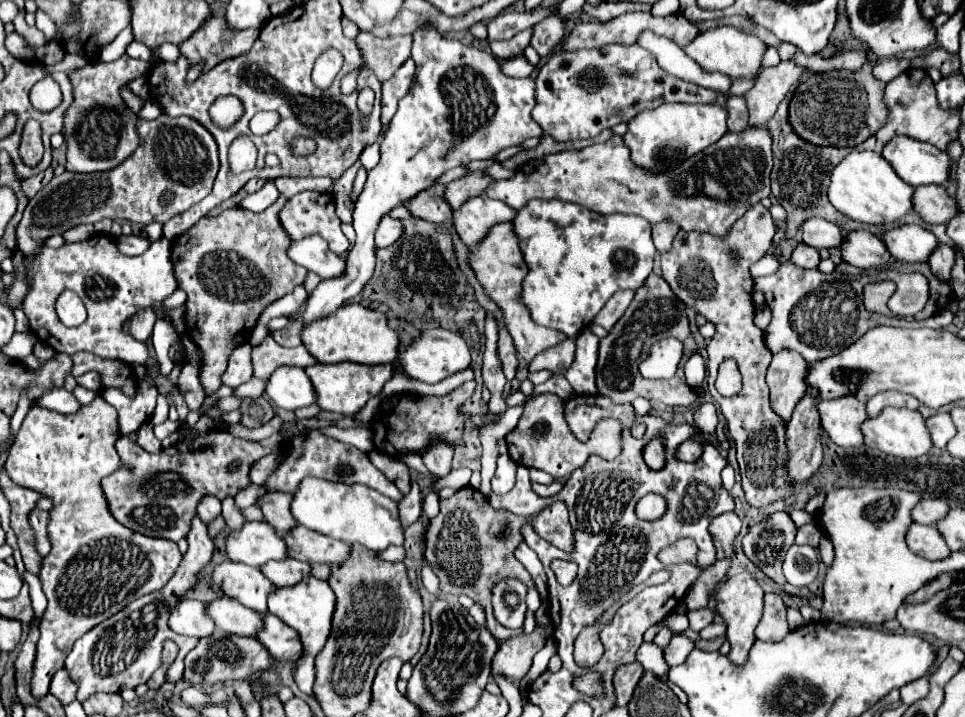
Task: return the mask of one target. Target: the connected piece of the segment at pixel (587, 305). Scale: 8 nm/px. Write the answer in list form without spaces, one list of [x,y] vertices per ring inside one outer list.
[[[536,199],[516,213],[514,231],[520,237],[520,249],[530,269],[522,283],[520,299],[530,307],[532,319],[538,325],[562,331],[568,337],[576,337],[588,323],[592,323],[592,319],[616,291],[638,289],[652,273],[656,247],[652,243],[650,223],[644,221],[644,217],[620,213],[600,215],[574,203]]]

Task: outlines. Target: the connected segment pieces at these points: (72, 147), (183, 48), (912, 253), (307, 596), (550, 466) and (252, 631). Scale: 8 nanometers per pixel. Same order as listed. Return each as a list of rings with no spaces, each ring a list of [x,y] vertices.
[[[122,55],[120,59],[116,59],[112,63],[90,63],[88,67],[70,73],[72,85],[74,85],[74,103],[64,117],[64,129],[62,129],[62,135],[68,143],[68,153],[66,153],[68,171],[72,171],[72,173],[110,171],[136,151],[136,147],[140,143],[138,131],[136,131],[136,113],[126,107],[124,99],[120,97],[120,87],[132,79],[145,76],[150,68],[149,62],[130,59],[128,55]]]
[[[216,13],[200,33],[194,33],[184,45],[180,45],[180,53],[186,57],[188,65],[194,67],[202,63],[202,73],[216,67],[220,61],[244,55],[252,49],[258,29],[234,31],[228,27],[226,17]]]
[[[920,225],[894,227],[886,231],[882,239],[888,245],[888,251],[898,261],[908,261],[908,263],[926,263],[934,253],[934,249],[940,245],[936,235]]]
[[[308,577],[308,581],[302,581],[302,585],[296,585],[292,589],[276,589],[272,597],[268,599],[268,611],[276,617],[280,617],[286,625],[296,629],[300,633],[300,641],[304,645],[304,655],[300,661],[296,661],[296,683],[302,693],[314,695],[312,693],[312,683],[314,683],[314,657],[320,653],[324,647],[326,639],[330,637],[330,627],[332,627],[332,615],[336,609],[336,595],[330,589],[326,581],[320,581],[316,577]]]
[[[552,393],[534,395],[532,399],[528,399],[516,429],[506,437],[506,443],[508,443],[510,457],[518,465],[542,469],[554,479],[566,477],[572,471],[580,469],[590,455],[588,447],[576,441],[576,437],[568,429],[568,423],[564,421],[564,401]]]
[[[220,597],[212,603],[208,603],[208,615],[216,621],[218,629],[224,629],[228,633],[256,637],[260,633],[260,629],[264,629],[262,613],[252,611],[230,597]]]

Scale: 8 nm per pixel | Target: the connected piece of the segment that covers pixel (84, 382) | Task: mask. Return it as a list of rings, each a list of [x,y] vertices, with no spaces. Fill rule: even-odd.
[[[88,371],[88,373],[80,375],[80,377],[76,377],[76,381],[78,381],[78,385],[82,385],[86,389],[92,389],[92,391],[100,391],[102,389],[100,375],[96,371]]]

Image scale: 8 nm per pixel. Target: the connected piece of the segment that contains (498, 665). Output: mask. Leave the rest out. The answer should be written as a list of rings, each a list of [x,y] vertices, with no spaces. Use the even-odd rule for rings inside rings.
[[[542,605],[536,613],[538,625],[530,635],[518,635],[512,639],[502,641],[500,653],[496,653],[492,661],[492,675],[502,675],[510,679],[514,685],[518,685],[528,669],[532,667],[532,657],[544,647],[548,635],[550,635],[550,613],[548,605]]]

